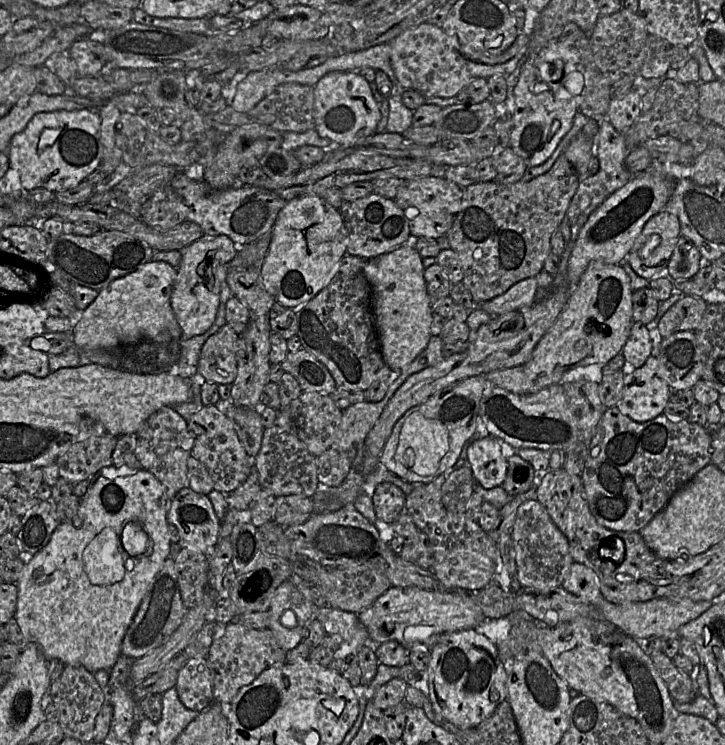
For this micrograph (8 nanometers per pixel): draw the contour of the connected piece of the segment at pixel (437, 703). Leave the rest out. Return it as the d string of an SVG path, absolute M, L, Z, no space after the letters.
M466 629L442 634L433 646L427 667L429 699L437 715L461 729L479 725L490 717L497 706L507 700L507 671L495 644L484 634Z

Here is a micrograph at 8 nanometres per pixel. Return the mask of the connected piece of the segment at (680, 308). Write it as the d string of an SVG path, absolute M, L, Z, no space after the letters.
M682 296L658 322L658 338L661 340L679 331L694 331L708 304L699 297Z

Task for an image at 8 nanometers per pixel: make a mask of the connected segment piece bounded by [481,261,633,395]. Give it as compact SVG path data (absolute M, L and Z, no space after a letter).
M592 262L529 360L520 366L491 371L481 376L486 378L489 385L526 395L561 383L564 374L575 368L606 364L622 353L630 334L633 324L632 293L630 278L620 264Z

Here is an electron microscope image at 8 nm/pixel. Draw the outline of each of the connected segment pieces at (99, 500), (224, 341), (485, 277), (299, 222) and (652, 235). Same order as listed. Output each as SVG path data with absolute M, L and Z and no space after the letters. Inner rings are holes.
M141 469L135 474L125 477L113 479L103 476L99 477L94 484L89 486L86 494L81 499L77 515L71 521L62 522L53 532L48 544L40 552L32 557L24 557L27 558L26 564L20 579L16 583L18 587L18 601L14 617L23 635L30 643L36 643L39 646L47 660L58 659L65 665L82 666L92 673L101 669L110 670L121 655L121 646L124 636L143 598L168 558L170 545L171 541L168 531L168 500L163 485L152 473ZM127 525L135 525L148 535L149 547L142 555L130 556L124 550L122 546L122 534Z
M226 324L202 346L197 376L202 382L232 385L242 358L243 337Z
M561 154L552 168L545 174L534 178L528 182L518 181L513 184L501 184L499 182L479 182L463 188L463 196L461 208L456 214L453 224L446 234L450 248L457 254L463 270L463 285L469 290L475 304L480 305L483 302L489 301L497 296L504 294L510 287L516 283L530 277L536 277L544 267L544 263L548 255L551 253L551 238L553 234L559 230L560 225L566 216L570 202L576 193L579 185L579 177L567 160L564 154Z
M317 195L286 201L271 232L269 249L259 270L260 277L278 303L296 312L330 283L347 253L348 232L340 211Z
M661 211L644 225L627 255L627 262L638 276L647 280L666 274L680 237L678 217Z

